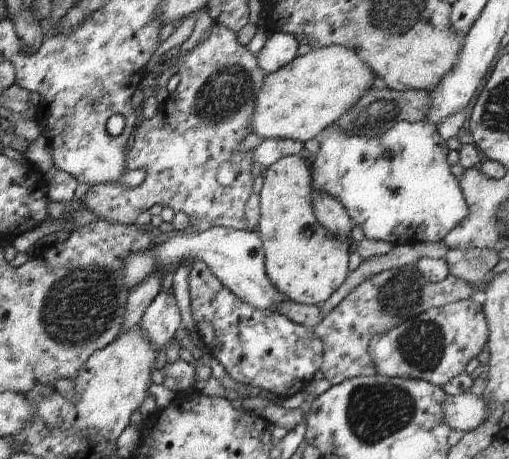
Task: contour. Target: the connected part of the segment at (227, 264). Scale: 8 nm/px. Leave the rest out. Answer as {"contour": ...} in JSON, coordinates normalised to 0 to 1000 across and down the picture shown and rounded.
{"contour":[[[417,495],[401,505],[387,510],[350,510],[320,532],[305,532],[303,538],[289,542],[279,551],[257,551],[246,564],[242,577],[242,608],[246,621],[255,632],[271,623],[299,590],[318,588],[328,584],[332,575],[342,571],[358,571],[361,564],[389,564],[409,577],[409,584],[420,595],[420,601],[432,610],[444,627],[450,627],[472,654],[483,662],[513,678],[546,680],[546,664],[558,656],[570,656],[564,645],[550,636],[538,621],[532,619],[528,601],[521,586],[521,549],[515,525],[501,501],[466,503],[456,495]]]}

